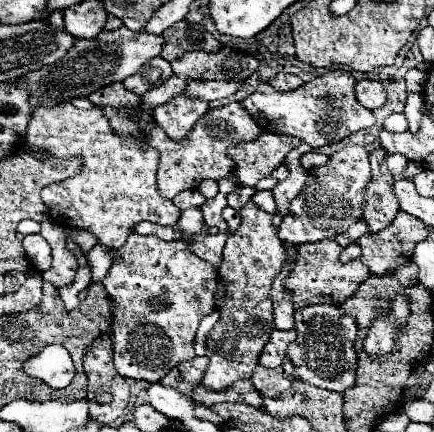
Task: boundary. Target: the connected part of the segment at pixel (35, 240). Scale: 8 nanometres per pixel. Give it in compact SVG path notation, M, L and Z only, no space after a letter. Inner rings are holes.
M30 234L24 238L24 250L26 250L26 258L30 260L30 264L44 272L50 268L50 262L52 262L52 256L50 256L50 246L48 242L40 236L40 234Z

